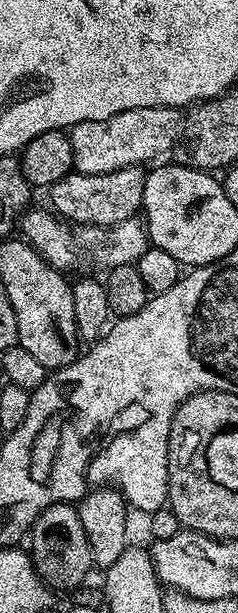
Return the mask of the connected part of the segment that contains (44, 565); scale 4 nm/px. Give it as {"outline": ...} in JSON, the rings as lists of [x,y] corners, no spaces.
{"outline":[[[53,503],[43,509],[31,528],[32,539],[33,568],[37,570],[37,576],[45,586],[54,592],[69,591],[72,587],[79,586],[88,577],[89,570],[94,570],[93,550],[87,541],[87,533],[83,533],[83,521],[74,504]]]}

